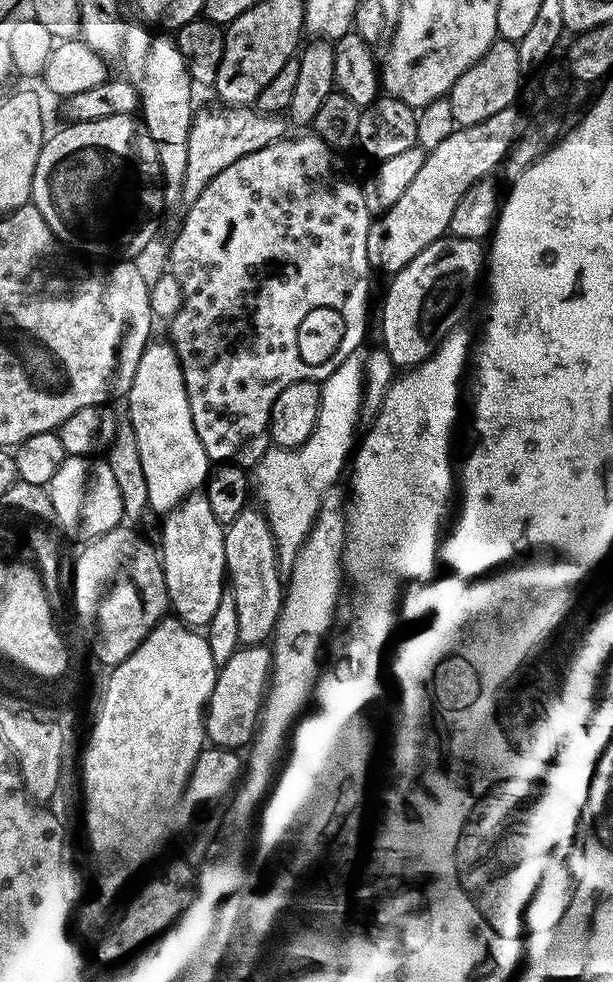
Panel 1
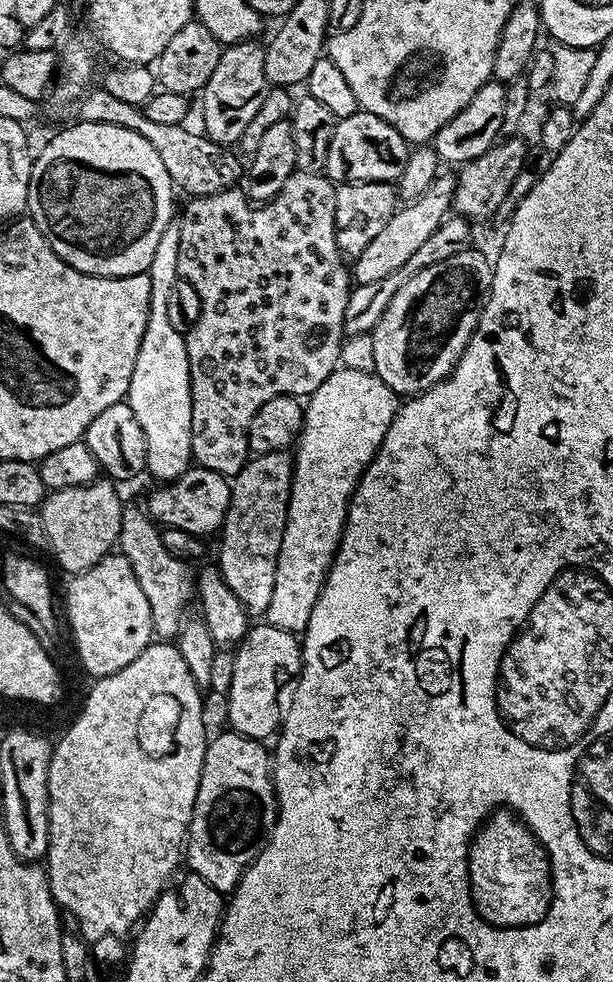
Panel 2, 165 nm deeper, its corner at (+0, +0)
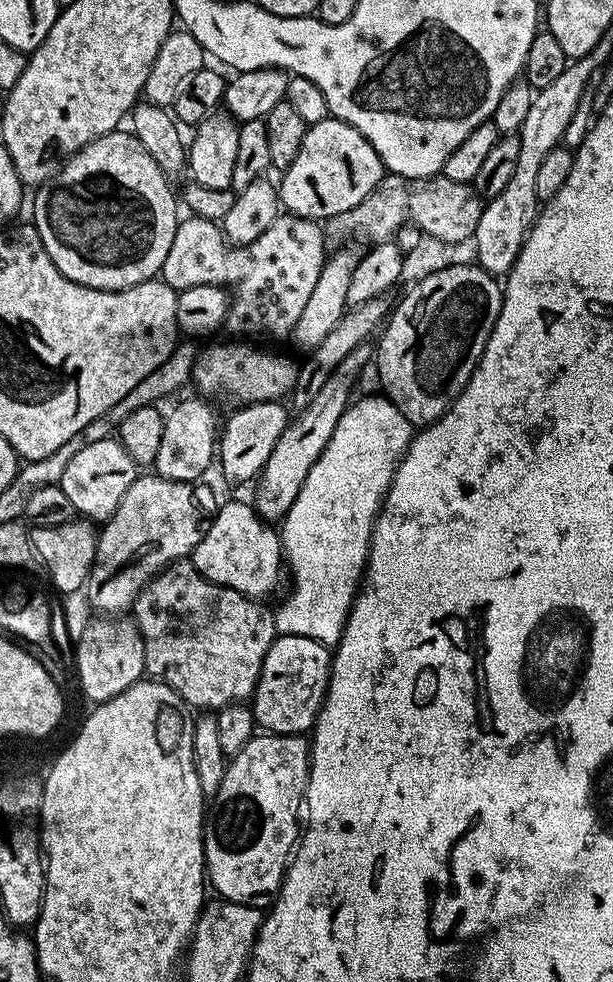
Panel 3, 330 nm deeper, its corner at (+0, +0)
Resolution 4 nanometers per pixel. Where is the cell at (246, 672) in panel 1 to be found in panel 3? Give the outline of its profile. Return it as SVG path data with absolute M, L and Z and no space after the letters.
M277 635L270 650L266 650L266 658L262 662L262 674L250 697L250 707L257 725L265 733L277 736L299 736L311 733L312 726L320 713L320 707L324 704L324 695L328 692L328 679L331 673L332 656L325 645L314 638Z

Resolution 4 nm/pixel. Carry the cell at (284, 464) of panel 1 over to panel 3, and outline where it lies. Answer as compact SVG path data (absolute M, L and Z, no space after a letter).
M383 394L364 396L361 400L359 398L353 399L342 414L342 418L338 418L338 426L334 426L334 434L330 438L326 450L322 450L318 462L314 462L314 466L310 466L310 474L306 474L306 482L302 482L302 490L298 490L298 498L294 498L294 506L290 506L290 510L284 515L283 521L278 528L283 559L286 561L287 567L288 564L292 567L292 593L281 602L280 609L277 607L274 612L276 630L279 635L314 638L325 646L334 646L340 641L348 621L348 615L352 609L352 603L356 601L356 594L360 591L362 581L366 575L368 548L372 545L372 528L376 525L376 517L380 514L380 506L384 503L384 495L388 493L388 488L392 485L396 467L400 465L400 461L403 460L409 446L412 444L413 435L414 426L406 418L406 414L402 414L402 410L398 410L398 406L394 406L394 402Z

